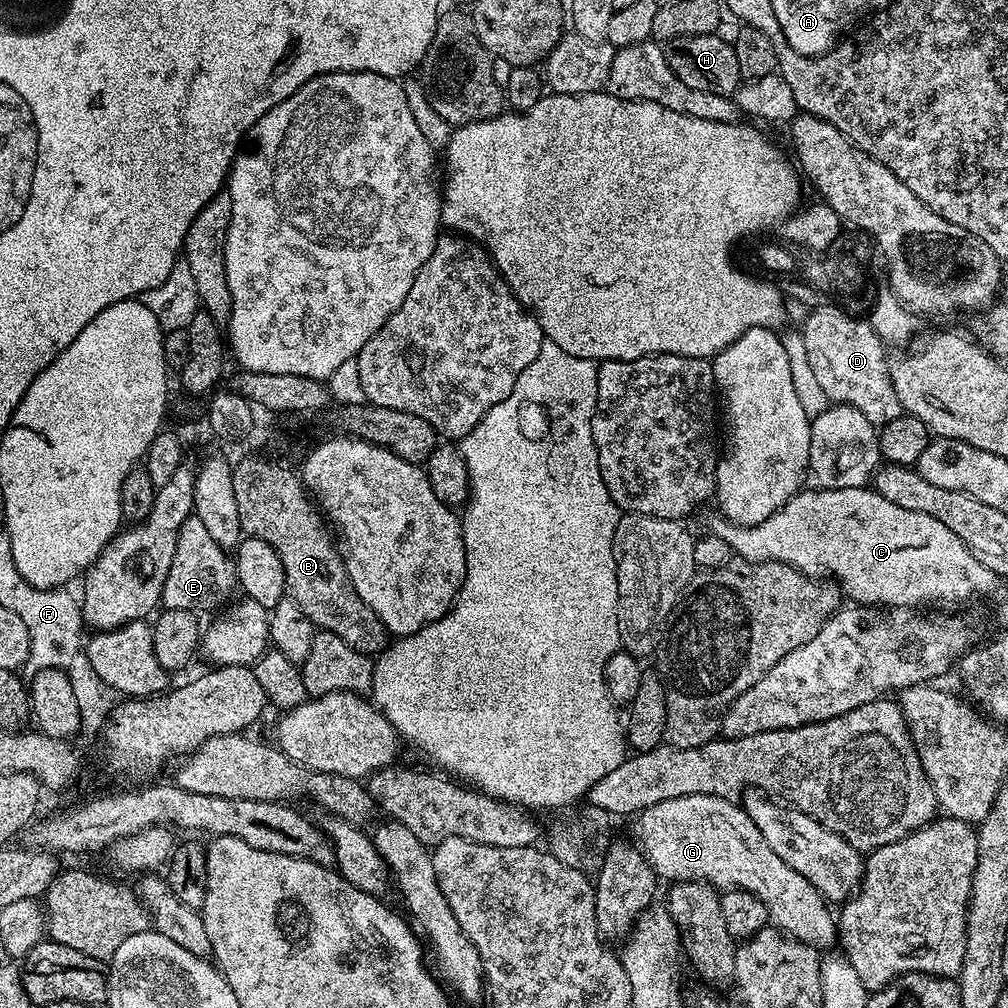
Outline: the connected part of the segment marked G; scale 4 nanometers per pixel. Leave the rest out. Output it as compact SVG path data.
M690 794L682 798L666 798L666 802L658 802L649 808L643 808L631 821L632 836L653 872L661 881L675 882L677 880L704 880L717 890L741 888L766 902L768 919L781 932L800 940L803 944L810 944L817 950L828 950L838 940L838 920L831 912L820 891L798 870L786 866L774 850L762 838L758 826L744 813L739 803L723 800L710 794Z

